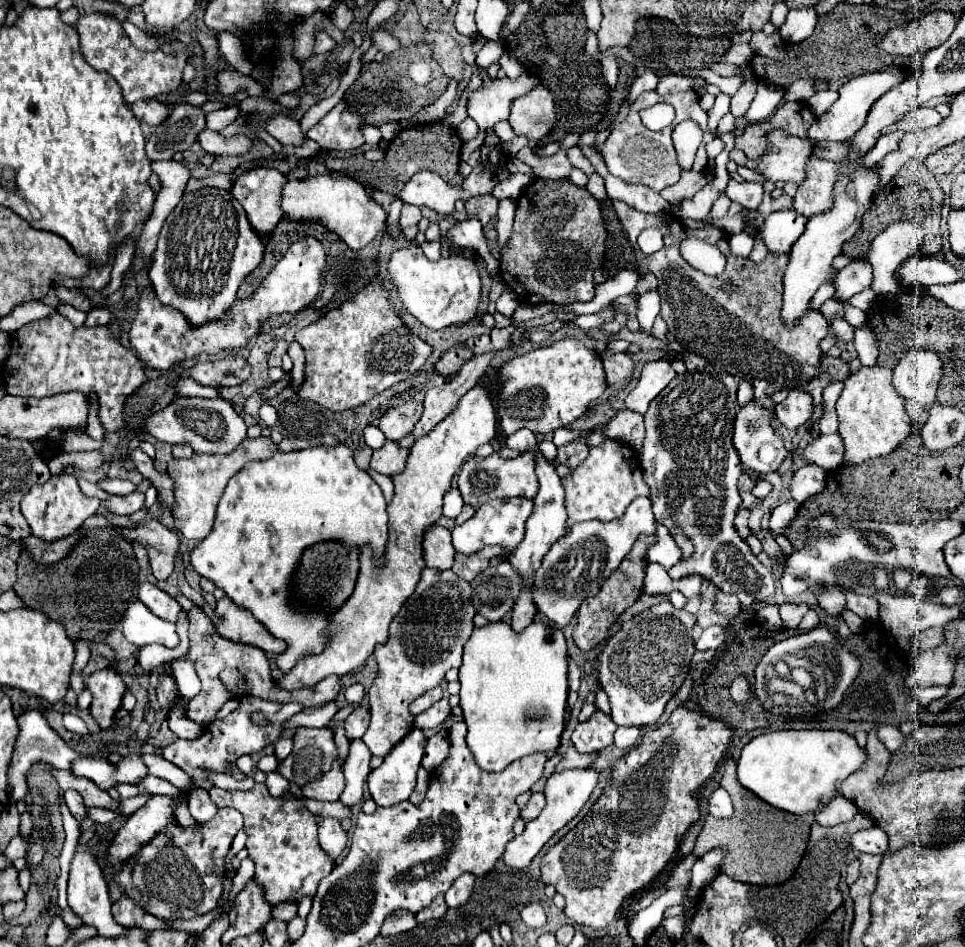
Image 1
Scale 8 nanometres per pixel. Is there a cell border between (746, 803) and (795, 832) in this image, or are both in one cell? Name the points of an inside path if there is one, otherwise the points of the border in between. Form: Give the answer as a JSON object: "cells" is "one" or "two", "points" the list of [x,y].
{"cells":"one","points":[[765,825]]}

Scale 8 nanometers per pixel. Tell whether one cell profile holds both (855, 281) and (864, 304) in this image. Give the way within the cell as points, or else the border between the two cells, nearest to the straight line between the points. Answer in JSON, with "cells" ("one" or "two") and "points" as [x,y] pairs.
{"cells":"two","points":[[848,301],[849,299],[851,299],[851,297],[853,297],[853,295],[860,293],[867,287],[871,286]]}

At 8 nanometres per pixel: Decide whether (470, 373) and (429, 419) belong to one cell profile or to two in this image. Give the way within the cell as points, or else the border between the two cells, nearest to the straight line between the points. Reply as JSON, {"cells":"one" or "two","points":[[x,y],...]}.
{"cells":"one","points":[[459,382]]}

